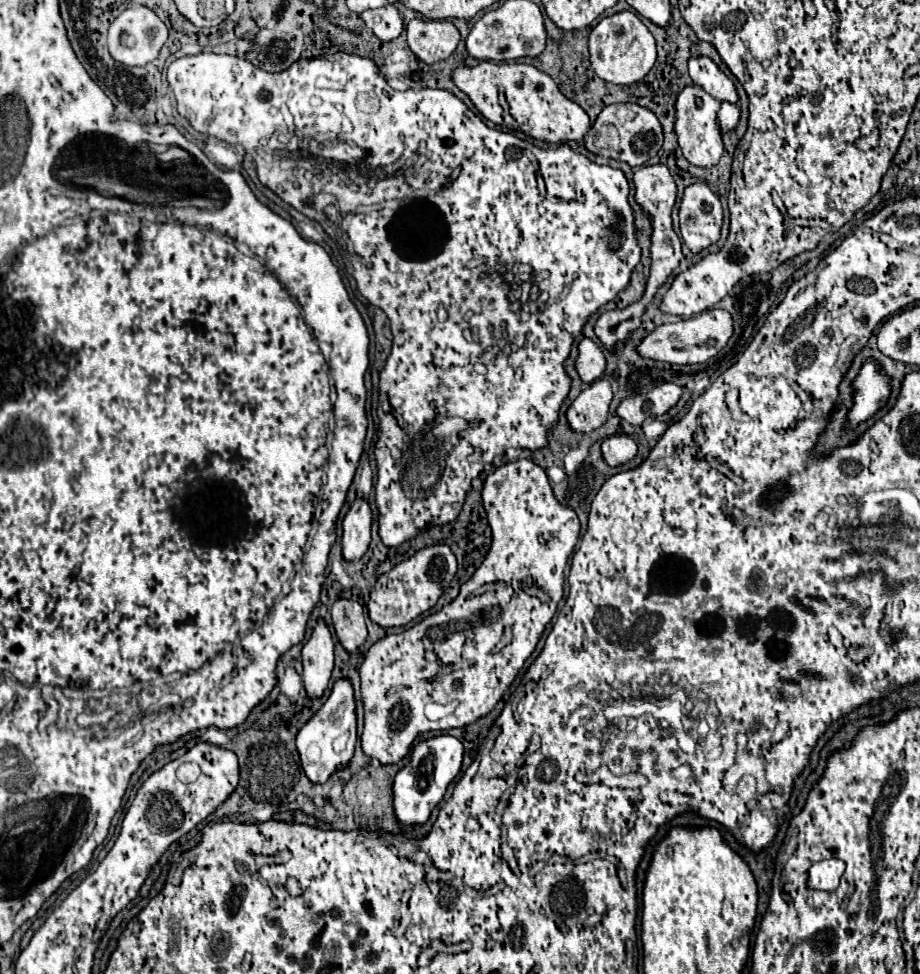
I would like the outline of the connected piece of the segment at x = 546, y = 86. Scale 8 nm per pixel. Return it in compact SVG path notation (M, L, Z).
M480 61L474 67L460 65L452 71L452 81L460 91L464 91L474 107L492 123L510 127L534 139L548 143L582 141L590 129L590 119L586 111L564 97L550 75L528 63L496 63Z

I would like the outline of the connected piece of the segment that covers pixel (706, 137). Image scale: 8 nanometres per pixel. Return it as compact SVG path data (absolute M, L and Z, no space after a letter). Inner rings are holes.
M690 85L684 87L676 99L676 135L678 135L678 143L680 149L684 153L684 157L696 165L696 167L714 167L722 153L724 153L724 145L722 145L722 133L716 125L716 113L718 113L720 101L712 99L702 87L698 85Z

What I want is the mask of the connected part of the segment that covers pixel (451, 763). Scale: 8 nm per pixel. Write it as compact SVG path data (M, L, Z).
M438 735L414 745L410 753L410 763L406 763L394 779L394 815L400 825L414 827L424 825L430 819L430 813L442 801L450 781L460 771L462 753L462 743L450 735Z

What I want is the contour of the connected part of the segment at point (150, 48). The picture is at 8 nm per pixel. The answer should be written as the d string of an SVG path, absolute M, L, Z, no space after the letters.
M142 5L122 11L114 19L114 23L110 25L110 31L108 31L110 55L126 67L144 67L146 63L154 61L166 41L168 41L168 29L166 29L164 21L160 21L154 11L150 11L148 7L142 7Z

